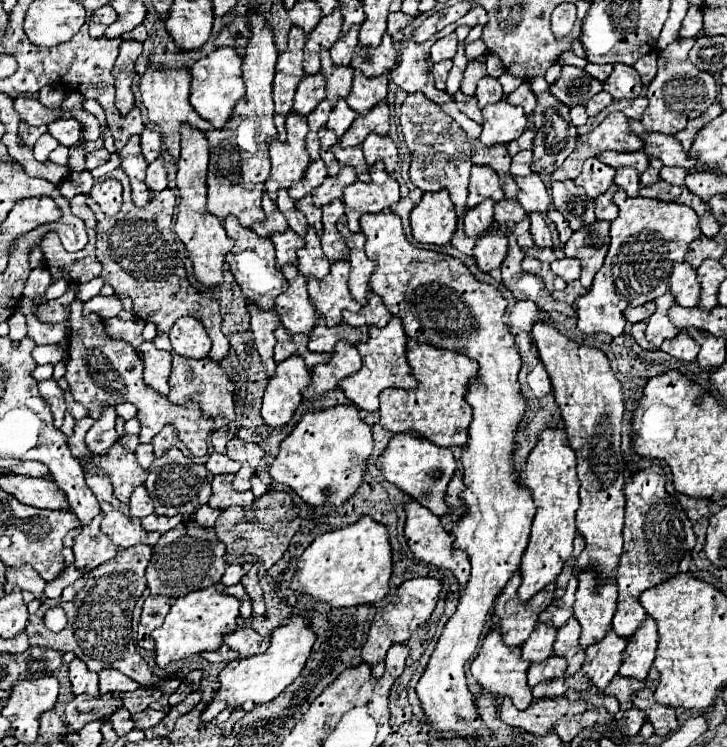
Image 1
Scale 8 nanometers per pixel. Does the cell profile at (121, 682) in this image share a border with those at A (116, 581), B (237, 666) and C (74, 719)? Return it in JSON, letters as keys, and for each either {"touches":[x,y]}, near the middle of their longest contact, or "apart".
{"A":{"touches":[123,674]},"B":"apart","C":{"touches":[108,692]}}

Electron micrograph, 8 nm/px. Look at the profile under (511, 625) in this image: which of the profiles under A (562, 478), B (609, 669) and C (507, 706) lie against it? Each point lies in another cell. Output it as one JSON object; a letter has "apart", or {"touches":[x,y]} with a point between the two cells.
{"A":{"touches":[533,595]},"B":"apart","C":"apart"}

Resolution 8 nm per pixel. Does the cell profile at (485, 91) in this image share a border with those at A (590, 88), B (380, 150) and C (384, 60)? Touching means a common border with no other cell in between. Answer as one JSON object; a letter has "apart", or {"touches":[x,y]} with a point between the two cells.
{"A":"apart","B":"apart","C":"apart"}

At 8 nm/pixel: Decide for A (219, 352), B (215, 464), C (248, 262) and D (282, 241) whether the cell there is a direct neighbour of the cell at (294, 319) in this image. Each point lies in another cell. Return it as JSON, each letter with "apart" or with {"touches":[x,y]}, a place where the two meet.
{"A":"apart","B":"apart","C":{"touches":[284,290]},"D":{"touches":[289,263]}}

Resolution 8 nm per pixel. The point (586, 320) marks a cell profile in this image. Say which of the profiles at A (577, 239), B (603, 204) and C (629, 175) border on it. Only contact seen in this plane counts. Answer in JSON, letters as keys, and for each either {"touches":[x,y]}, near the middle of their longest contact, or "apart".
{"A":{"touches":[604,258]},"B":{"touches":[615,204]},"C":{"touches":[627,193]}}

